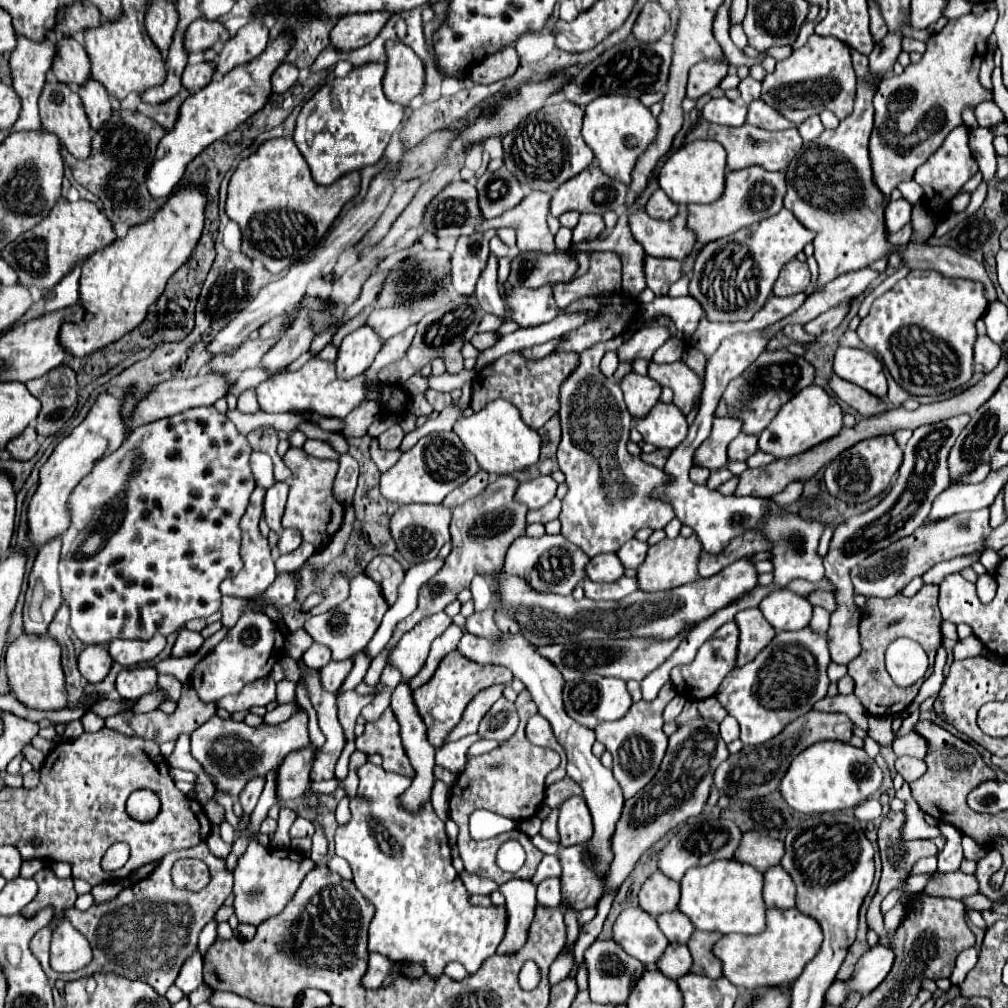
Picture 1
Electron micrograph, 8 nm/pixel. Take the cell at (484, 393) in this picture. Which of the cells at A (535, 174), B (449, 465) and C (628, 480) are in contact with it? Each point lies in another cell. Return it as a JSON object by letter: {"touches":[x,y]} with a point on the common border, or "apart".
{"A":"apart","B":"apart","C":{"touches":[565,381]}}

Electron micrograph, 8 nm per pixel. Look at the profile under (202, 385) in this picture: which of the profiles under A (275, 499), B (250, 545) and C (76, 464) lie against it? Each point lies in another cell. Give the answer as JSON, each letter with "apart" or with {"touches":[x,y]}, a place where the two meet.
{"A":"apart","B":"apart","C":{"touches":[125,425]}}

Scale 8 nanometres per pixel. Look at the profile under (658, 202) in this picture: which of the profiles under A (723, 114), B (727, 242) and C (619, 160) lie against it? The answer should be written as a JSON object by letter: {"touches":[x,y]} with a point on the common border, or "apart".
{"A":"apart","B":"apart","C":"apart"}

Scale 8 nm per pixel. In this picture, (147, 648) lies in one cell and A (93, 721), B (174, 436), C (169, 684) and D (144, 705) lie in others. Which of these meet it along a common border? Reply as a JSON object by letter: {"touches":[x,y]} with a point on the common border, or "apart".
{"A":"apart","B":{"touches":[137,639]},"C":"apart","D":"apart"}

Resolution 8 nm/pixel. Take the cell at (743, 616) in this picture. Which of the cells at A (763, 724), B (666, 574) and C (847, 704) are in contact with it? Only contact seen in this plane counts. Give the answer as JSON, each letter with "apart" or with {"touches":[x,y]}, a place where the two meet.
{"A":{"touches":[758,653]},"B":"apart","C":"apart"}

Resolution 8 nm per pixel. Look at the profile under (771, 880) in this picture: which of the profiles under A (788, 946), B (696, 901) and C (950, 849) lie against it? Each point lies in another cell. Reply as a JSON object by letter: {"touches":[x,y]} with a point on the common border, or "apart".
{"A":{"touches":[781,909]},"B":{"touches":[762,892]},"C":"apart"}

